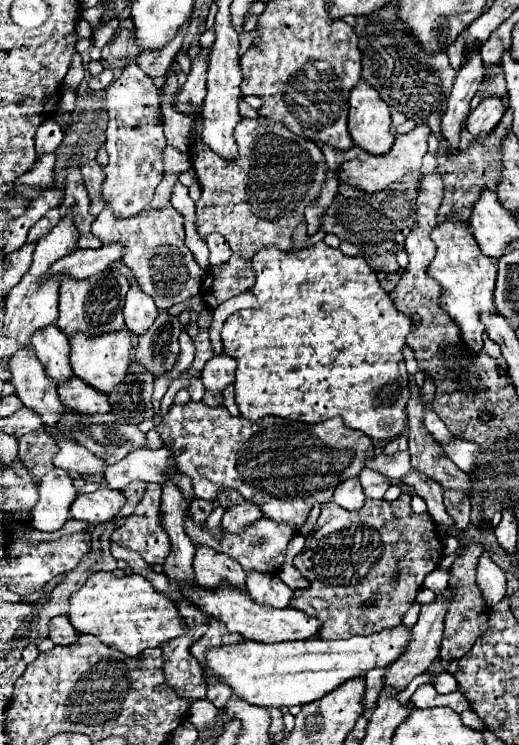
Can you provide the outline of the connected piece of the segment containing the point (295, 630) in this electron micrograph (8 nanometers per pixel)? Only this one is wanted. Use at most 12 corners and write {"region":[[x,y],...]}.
{"region":[[180,588],[206,616],[246,640],[274,644],[318,636],[296,608],[256,604],[236,588]]}

